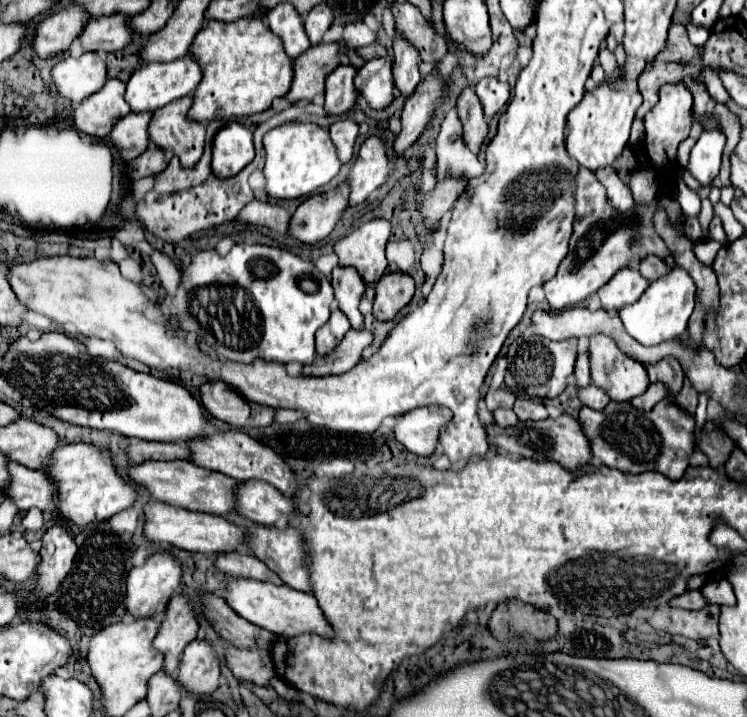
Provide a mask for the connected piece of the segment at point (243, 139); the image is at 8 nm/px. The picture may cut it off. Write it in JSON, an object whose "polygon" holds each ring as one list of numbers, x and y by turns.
{"polygon":[[228,123,212,143,212,173,228,179,254,159,252,131,240,123]]}

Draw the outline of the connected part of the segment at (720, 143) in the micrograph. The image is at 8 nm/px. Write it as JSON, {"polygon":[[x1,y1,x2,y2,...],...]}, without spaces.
{"polygon":[[704,131,690,153,688,171,700,185,710,185,720,173,726,137,722,131]]}

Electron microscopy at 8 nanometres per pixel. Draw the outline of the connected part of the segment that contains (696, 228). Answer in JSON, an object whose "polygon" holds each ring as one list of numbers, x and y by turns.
{"polygon":[[688,217,682,229,684,229,684,233,686,233,692,241,700,241,700,237,702,237,702,227,700,227,700,223,698,223,698,217]]}

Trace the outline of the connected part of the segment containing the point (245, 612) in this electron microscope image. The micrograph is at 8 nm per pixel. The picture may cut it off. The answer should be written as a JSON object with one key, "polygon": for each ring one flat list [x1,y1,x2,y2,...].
{"polygon":[[226,577,224,587,224,599,230,603,230,607,244,617,246,621,276,633,276,635,302,635,302,633,318,633,324,637,332,637,332,629,328,621,324,619,324,613,320,611,316,599,312,595,306,595,304,591,296,591,288,585,274,585,274,583,260,583,256,579,234,579]]}

